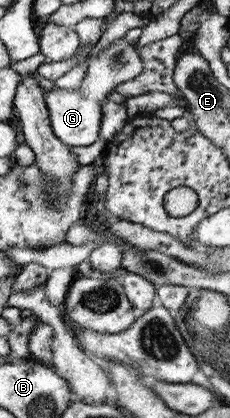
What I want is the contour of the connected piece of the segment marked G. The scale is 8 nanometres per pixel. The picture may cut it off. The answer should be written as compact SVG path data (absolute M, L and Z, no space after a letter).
M142 29L128 30L122 37L110 42L102 52L88 60L82 83L76 90L52 89L44 92L44 102L48 111L49 126L53 135L68 146L88 146L99 138L102 119L102 102L106 95L114 91L114 86L136 78L142 72L142 64L135 46Z

